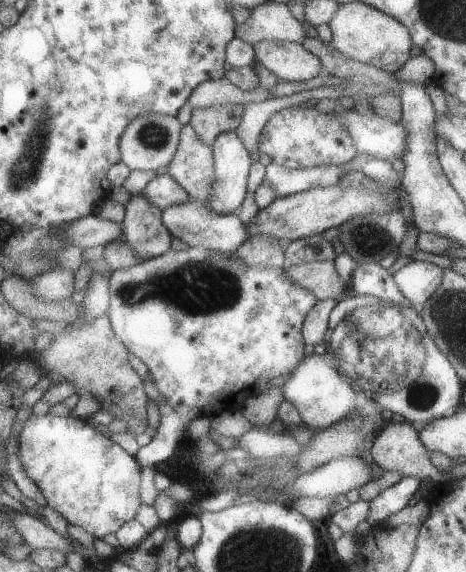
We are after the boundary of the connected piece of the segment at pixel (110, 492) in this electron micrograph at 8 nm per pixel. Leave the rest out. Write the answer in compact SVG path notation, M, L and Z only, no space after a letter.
M52 412L27 420L19 436L19 458L24 471L42 490L48 504L71 524L81 526L101 539L118 532L131 520L137 519L143 502L143 464L137 455L128 452L112 437L104 436L96 426L74 415L58 416Z

